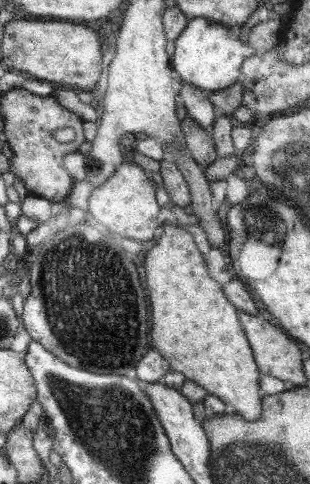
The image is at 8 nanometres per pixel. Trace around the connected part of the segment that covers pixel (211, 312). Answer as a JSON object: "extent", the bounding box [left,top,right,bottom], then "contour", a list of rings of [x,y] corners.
{"extent":[145,216,262,421],"contour":[[[167,216],[160,240],[148,252],[145,259],[145,283],[151,293],[151,337],[155,337],[157,351],[169,361],[175,371],[201,385],[209,395],[219,397],[230,411],[239,413],[247,421],[257,421],[262,416],[262,372],[256,364],[243,327],[239,325],[237,309],[225,299],[222,285],[212,277],[194,235]]]}

